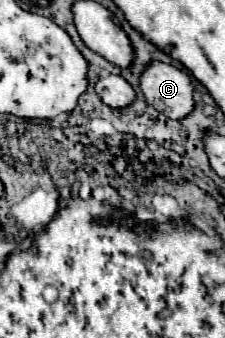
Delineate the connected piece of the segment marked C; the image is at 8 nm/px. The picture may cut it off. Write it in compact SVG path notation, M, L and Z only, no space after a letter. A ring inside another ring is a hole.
M150 61L140 73L140 89L146 97L146 103L166 113L170 119L186 117L194 109L194 89L190 77L160 61Z

